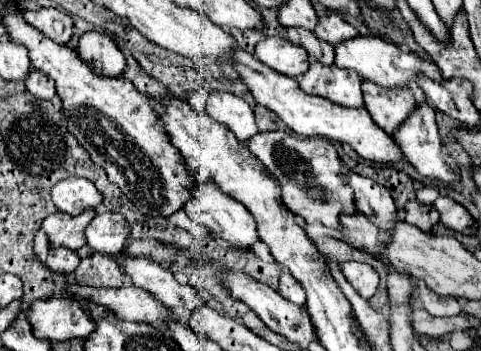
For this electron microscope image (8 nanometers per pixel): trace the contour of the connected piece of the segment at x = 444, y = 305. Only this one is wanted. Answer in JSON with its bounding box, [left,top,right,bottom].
[416,281,462,317]

